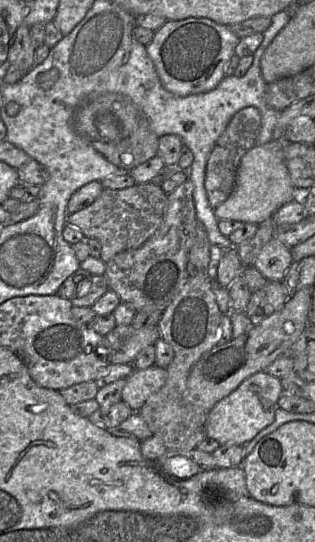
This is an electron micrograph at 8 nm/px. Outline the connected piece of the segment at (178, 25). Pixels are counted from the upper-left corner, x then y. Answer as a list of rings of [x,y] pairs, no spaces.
[[[191,17],[166,21],[145,47],[162,86],[172,94],[184,97],[205,93],[218,86],[226,76],[225,65],[235,54],[239,41],[229,26],[208,18]]]

